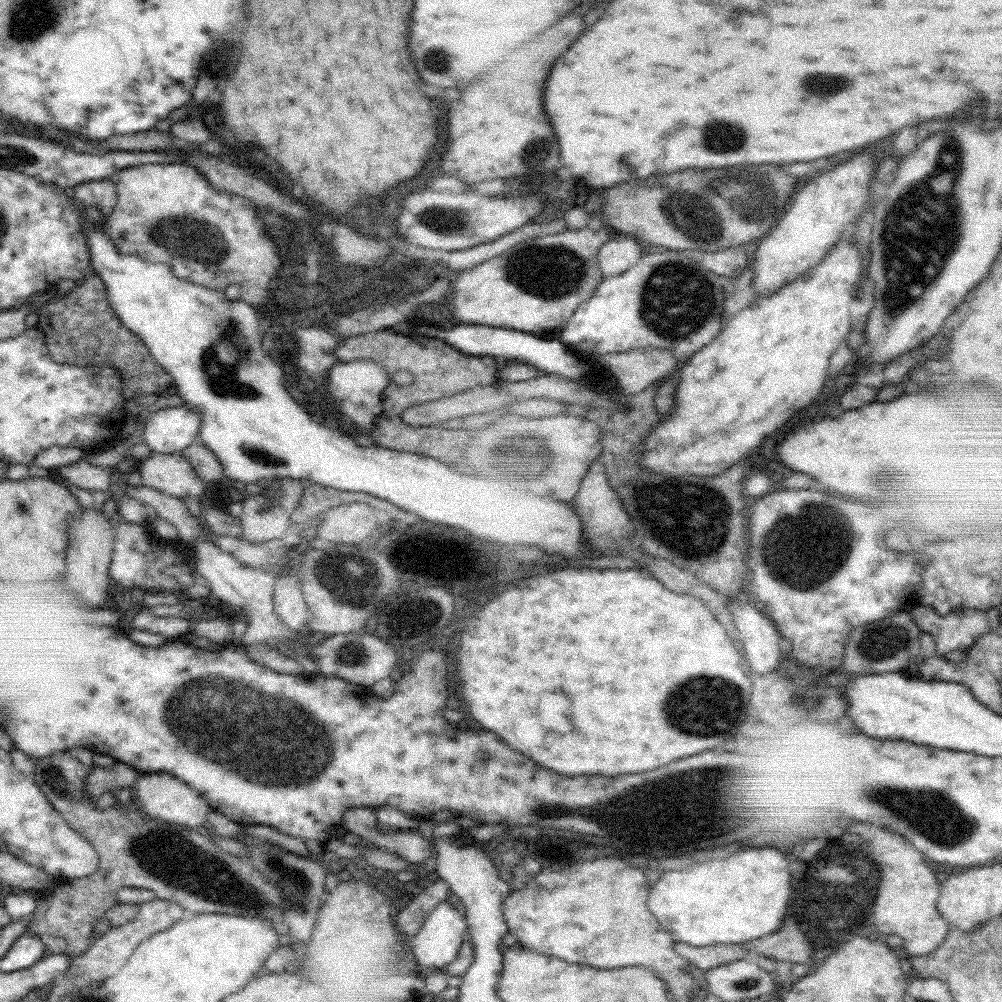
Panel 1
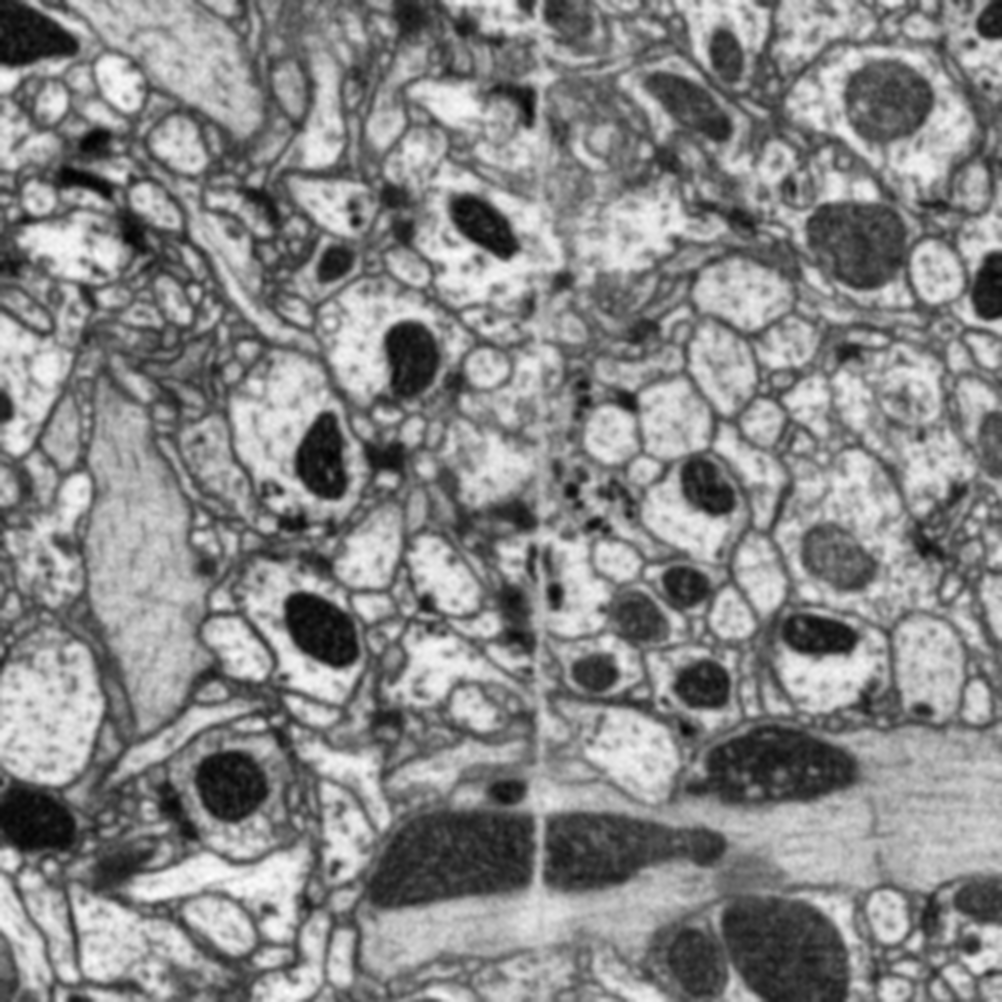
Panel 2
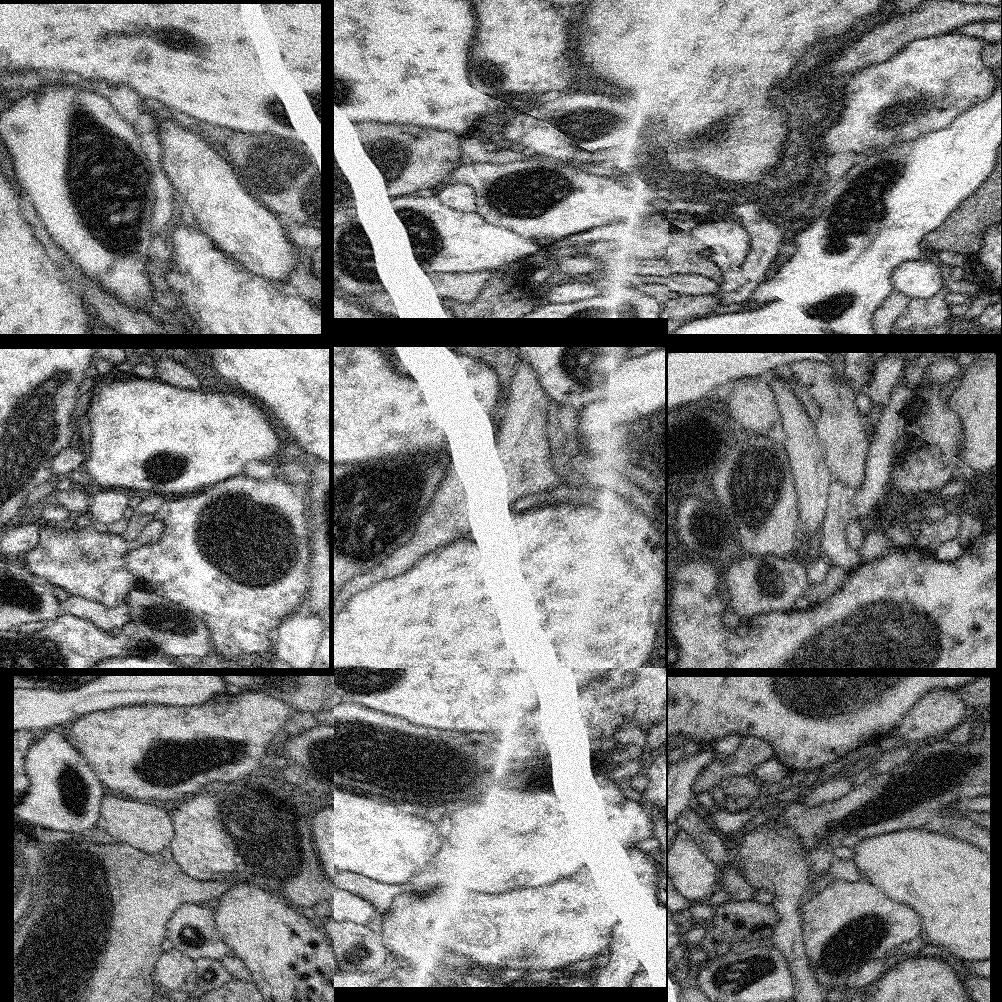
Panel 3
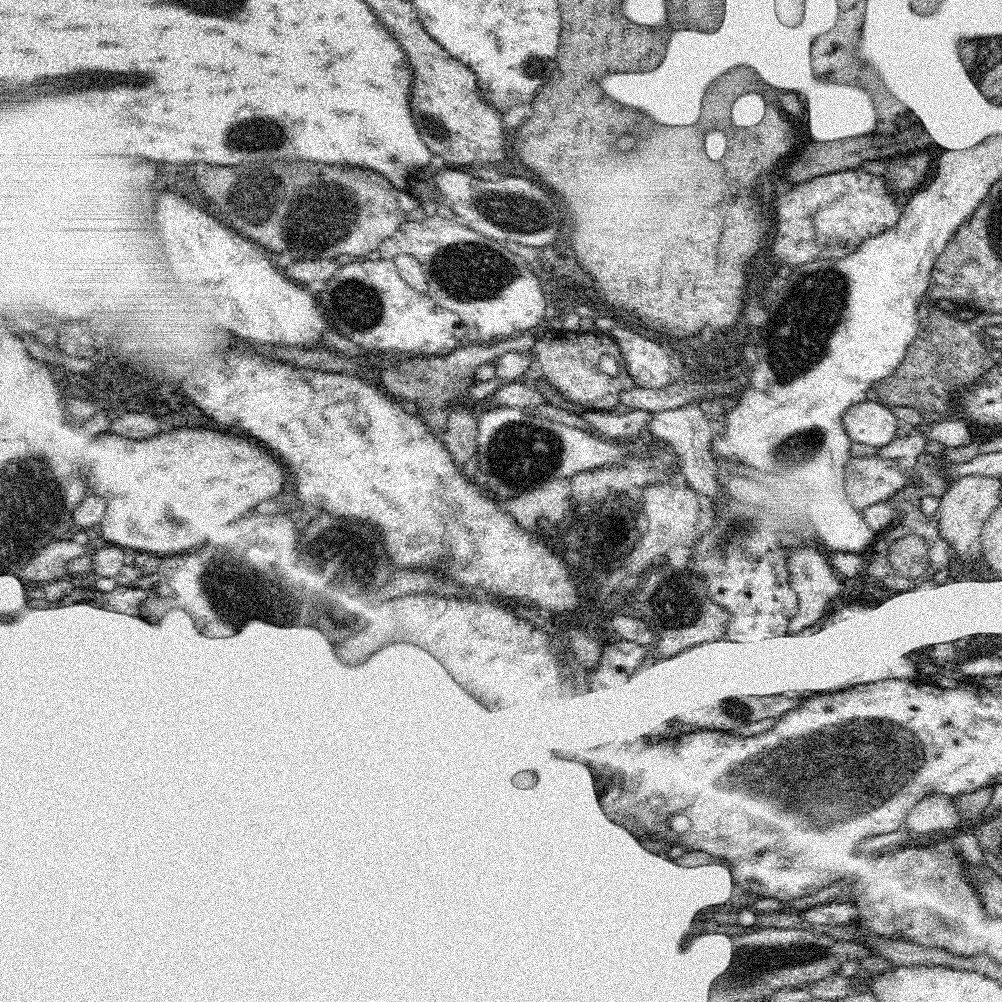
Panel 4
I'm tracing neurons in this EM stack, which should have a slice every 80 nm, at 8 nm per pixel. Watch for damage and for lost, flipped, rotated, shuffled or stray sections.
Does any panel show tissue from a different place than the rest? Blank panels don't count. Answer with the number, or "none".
2

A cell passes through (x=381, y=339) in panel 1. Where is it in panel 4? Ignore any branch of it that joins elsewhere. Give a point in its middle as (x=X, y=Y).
(x=569, y=362)

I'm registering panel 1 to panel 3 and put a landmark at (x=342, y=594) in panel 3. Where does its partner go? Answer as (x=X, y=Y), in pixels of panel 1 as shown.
(x=719, y=600)

